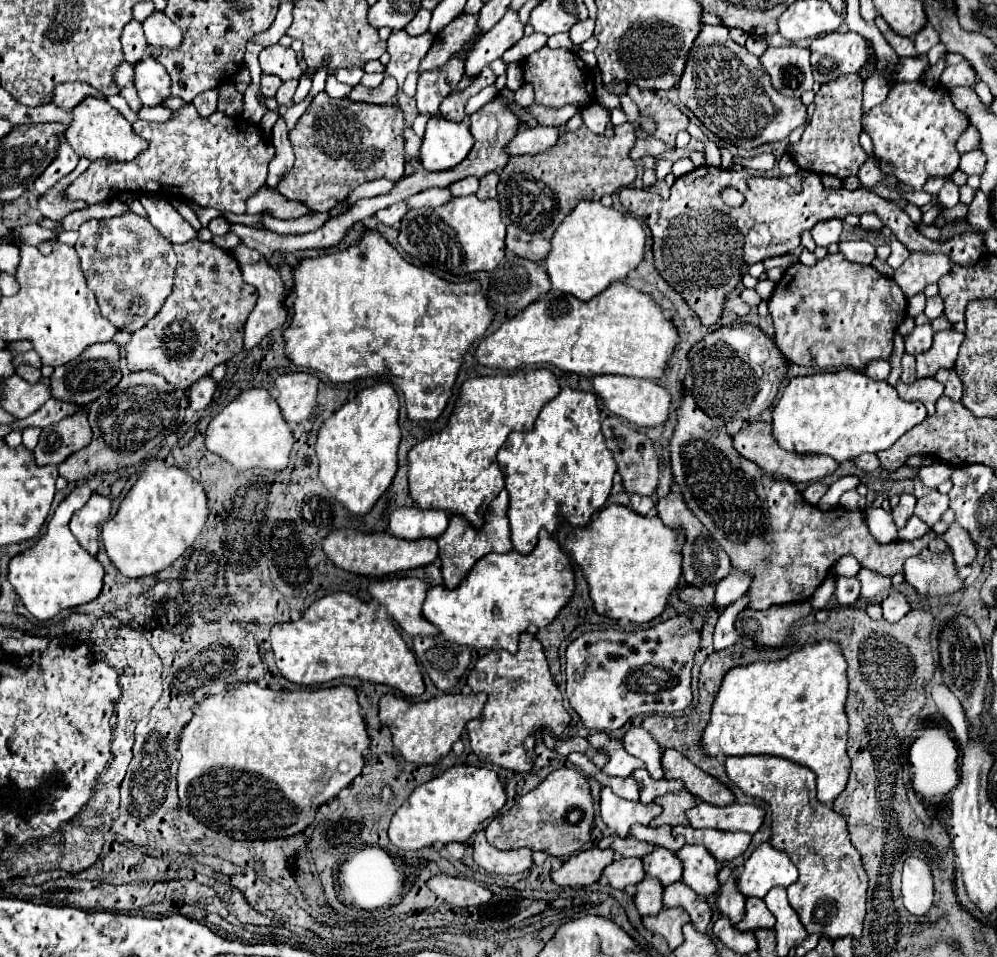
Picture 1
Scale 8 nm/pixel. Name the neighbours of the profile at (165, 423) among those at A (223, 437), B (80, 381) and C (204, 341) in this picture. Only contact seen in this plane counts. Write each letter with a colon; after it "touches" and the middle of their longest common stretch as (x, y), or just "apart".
A: apart
B: touches (105, 392)
C: touches (161, 376)

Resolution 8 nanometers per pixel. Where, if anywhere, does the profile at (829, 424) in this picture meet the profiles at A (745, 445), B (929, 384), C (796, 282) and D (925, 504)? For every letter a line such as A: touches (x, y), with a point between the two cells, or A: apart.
A: touches (799, 452)
B: touches (911, 400)
C: touches (849, 368)
D: apart

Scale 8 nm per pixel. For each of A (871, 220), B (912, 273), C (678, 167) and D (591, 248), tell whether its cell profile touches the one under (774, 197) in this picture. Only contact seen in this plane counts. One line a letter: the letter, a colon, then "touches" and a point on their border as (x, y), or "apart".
A: touches (876, 214)
B: touches (935, 252)
C: touches (686, 173)
D: touches (634, 214)

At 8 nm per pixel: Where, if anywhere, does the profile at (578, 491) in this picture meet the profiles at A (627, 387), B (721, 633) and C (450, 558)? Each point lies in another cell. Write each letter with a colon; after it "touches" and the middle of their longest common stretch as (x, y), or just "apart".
A: touches (595, 394)
B: apart
C: touches (508, 518)

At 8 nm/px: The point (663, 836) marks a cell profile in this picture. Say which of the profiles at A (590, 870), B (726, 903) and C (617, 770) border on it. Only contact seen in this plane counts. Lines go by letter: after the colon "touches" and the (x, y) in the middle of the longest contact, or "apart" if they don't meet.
A: apart
B: apart
C: apart

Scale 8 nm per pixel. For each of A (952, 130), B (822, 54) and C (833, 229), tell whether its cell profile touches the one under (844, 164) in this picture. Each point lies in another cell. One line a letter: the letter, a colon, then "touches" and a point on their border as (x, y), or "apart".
A: touches (861, 121)
B: touches (839, 76)
C: apart

